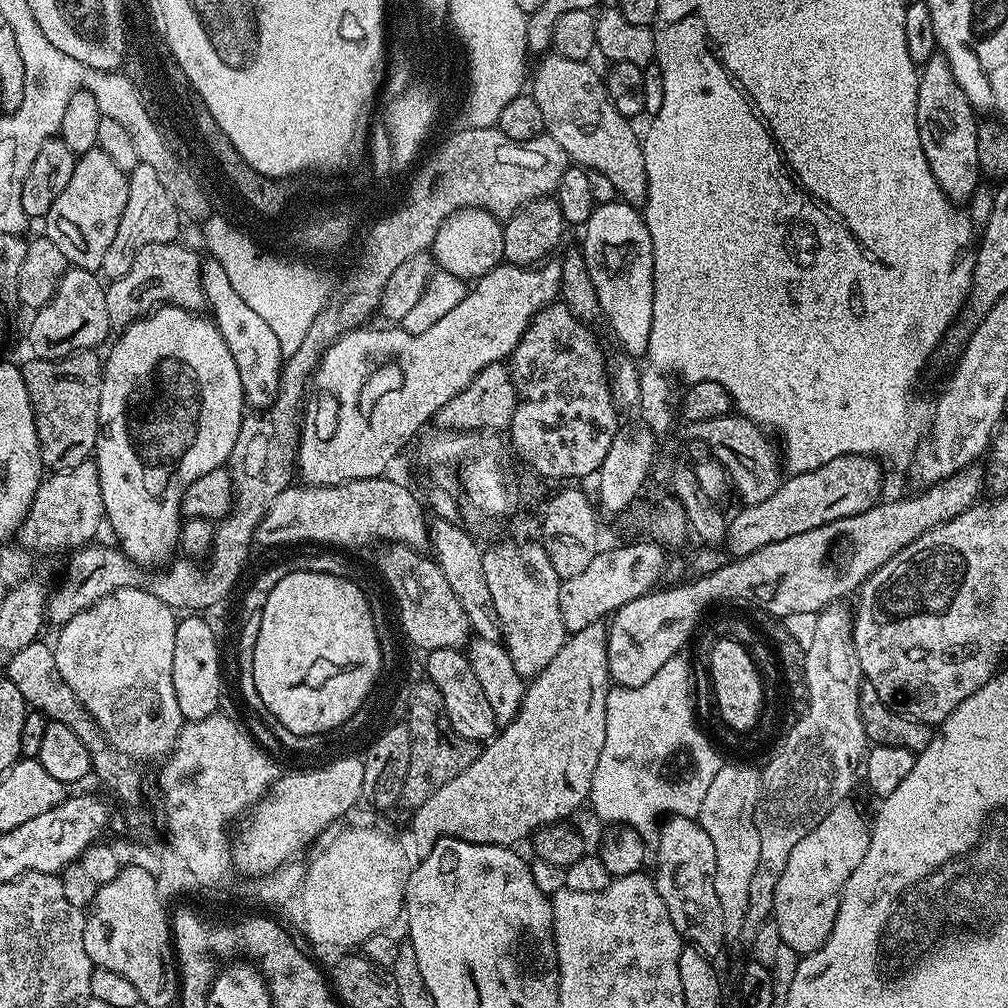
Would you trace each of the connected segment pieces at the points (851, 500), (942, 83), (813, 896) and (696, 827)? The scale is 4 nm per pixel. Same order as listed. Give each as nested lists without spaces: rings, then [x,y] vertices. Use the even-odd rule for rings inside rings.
[[[850,454],[834,458],[809,472],[789,475],[780,483],[778,490],[766,498],[766,502],[741,507],[741,512],[728,520],[726,548],[733,552],[733,557],[746,556],[770,543],[870,510],[882,496],[880,483],[884,476],[880,473],[880,464],[879,459],[871,456]]]
[[[943,54],[932,56],[922,65],[919,73],[916,125],[922,138],[926,162],[930,162],[930,170],[949,200],[967,202],[982,184],[976,129],[977,109],[973,108],[972,103],[966,98],[947,56]]]
[[[851,799],[838,802],[838,806],[834,806],[834,810],[830,810],[830,814],[826,814],[826,818],[822,818],[822,822],[818,822],[818,826],[814,826],[814,830],[810,830],[810,834],[806,834],[806,838],[802,838],[802,842],[798,842],[798,846],[794,846],[794,850],[790,850],[790,858],[786,858],[786,870],[782,870],[782,878],[778,878],[778,886],[774,889],[771,919],[776,921],[778,934],[782,934],[782,942],[786,946],[790,946],[790,950],[794,950],[799,957],[810,955],[814,950],[821,948],[830,938],[830,930],[834,930],[834,918],[838,918],[838,906],[846,882],[850,882],[850,874],[854,874],[854,870],[858,870],[858,862],[862,862],[862,858],[866,858],[866,850],[872,841],[869,817],[864,817],[863,810],[852,803]]]
[[[690,816],[667,817],[661,823],[660,837],[654,845],[654,860],[655,856],[656,889],[658,894],[662,894],[662,902],[666,902],[666,910],[670,910],[670,922],[674,922],[674,930],[678,930],[685,945],[696,948],[709,958],[716,958],[726,947],[726,926],[722,926],[722,905],[718,903],[718,890],[714,890],[714,846],[710,843],[710,834],[706,834],[699,819]]]

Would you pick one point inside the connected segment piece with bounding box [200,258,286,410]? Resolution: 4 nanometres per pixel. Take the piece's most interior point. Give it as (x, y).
(256, 351)

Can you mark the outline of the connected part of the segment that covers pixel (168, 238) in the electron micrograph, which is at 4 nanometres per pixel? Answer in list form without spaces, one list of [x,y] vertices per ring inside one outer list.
[[[139,164],[132,172],[127,173],[128,193],[126,194],[126,210],[122,210],[122,218],[118,222],[118,234],[114,234],[114,242],[106,250],[106,258],[102,258],[102,272],[109,281],[130,274],[130,266],[134,266],[134,258],[138,258],[138,250],[151,244],[171,244],[179,241],[181,209],[172,201],[165,181],[154,170],[154,166]]]

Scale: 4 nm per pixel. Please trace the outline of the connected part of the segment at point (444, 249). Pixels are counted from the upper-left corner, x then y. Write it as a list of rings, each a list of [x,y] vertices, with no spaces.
[[[461,208],[444,219],[430,251],[443,271],[465,282],[475,282],[504,260],[503,223],[481,208]]]

